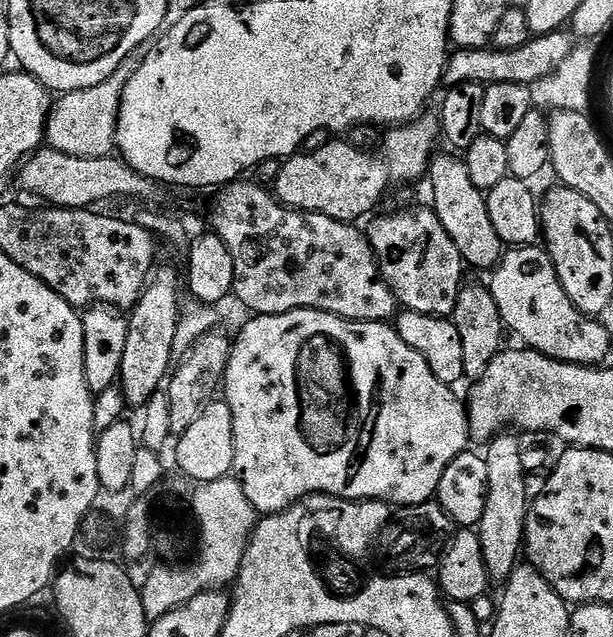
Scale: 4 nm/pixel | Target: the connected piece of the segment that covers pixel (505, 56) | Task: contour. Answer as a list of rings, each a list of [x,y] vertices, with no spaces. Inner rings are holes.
[[[555,30],[552,34],[533,37],[532,41],[522,44],[522,48],[514,48],[513,50],[457,49],[449,57],[448,66],[444,69],[443,85],[451,88],[462,84],[478,84],[483,87],[494,84],[522,84],[532,88],[535,87],[535,82],[543,83],[556,74],[568,61],[573,47],[574,38],[571,33]]]

